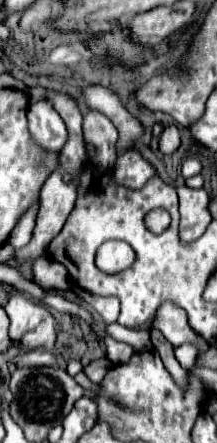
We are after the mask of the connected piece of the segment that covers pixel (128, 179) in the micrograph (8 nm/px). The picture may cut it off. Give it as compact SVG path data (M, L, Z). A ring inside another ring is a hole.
M133 146L125 148L123 154L117 156L117 162L113 166L113 182L115 184L119 184L123 188L139 190L151 178L155 178L155 168Z

